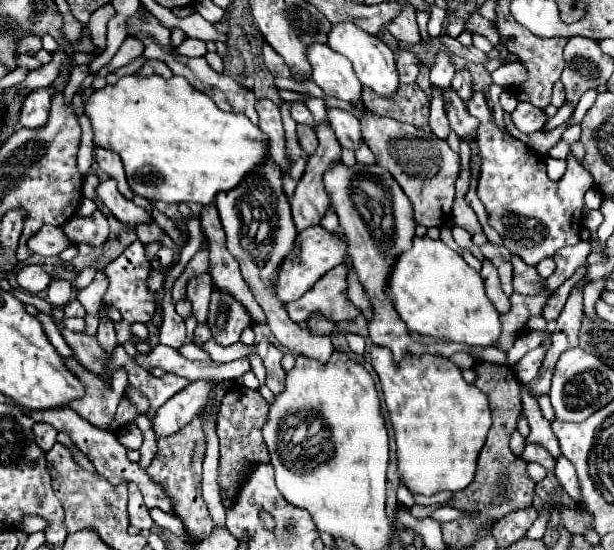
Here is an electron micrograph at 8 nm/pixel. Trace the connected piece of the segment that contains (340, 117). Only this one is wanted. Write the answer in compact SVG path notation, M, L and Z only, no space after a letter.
M327 108L327 118L329 118L329 124L331 124L339 144L355 150L357 144L361 142L359 120L351 112L341 110L341 108Z

